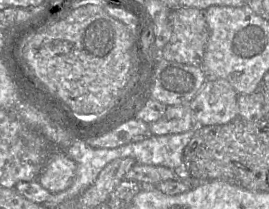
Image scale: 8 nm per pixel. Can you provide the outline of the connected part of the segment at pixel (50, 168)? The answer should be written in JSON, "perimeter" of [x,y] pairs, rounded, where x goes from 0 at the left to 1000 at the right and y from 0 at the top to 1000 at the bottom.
{"perimeter":[[[204,722],[182,746],[138,861],[182,919],[216,923],[268,880],[279,828],[283,780],[245,722]]]}

